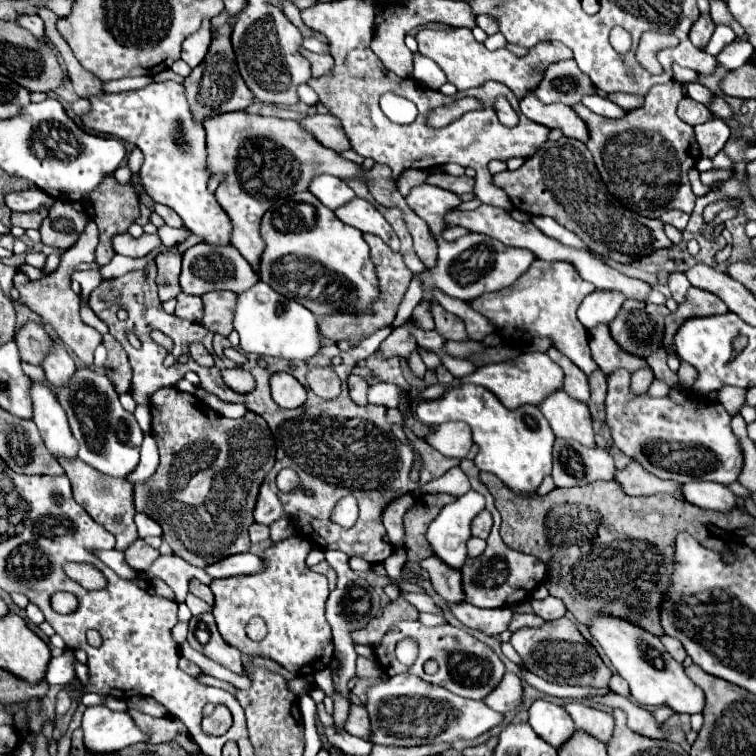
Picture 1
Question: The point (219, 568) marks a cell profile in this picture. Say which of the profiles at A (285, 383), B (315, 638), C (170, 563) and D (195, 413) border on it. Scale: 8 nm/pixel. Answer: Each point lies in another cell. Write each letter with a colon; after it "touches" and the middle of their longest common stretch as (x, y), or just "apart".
A: apart
B: touches (244, 575)
C: touches (209, 574)
D: touches (226, 557)

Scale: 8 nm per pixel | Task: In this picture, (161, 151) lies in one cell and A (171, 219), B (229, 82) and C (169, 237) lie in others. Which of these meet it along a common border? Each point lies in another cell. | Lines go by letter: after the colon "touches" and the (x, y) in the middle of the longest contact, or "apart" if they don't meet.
A: touches (173, 209)
B: touches (189, 106)
C: touches (188, 228)

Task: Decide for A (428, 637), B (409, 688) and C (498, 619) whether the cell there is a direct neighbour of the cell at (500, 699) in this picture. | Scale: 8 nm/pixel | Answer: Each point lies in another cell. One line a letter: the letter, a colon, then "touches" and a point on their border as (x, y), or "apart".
A: touches (495, 686)
B: touches (493, 709)
C: apart

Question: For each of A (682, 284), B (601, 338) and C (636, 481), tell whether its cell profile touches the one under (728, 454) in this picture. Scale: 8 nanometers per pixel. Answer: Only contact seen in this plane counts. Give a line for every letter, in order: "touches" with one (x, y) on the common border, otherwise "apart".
A: apart
B: touches (619, 370)
C: touches (656, 475)

